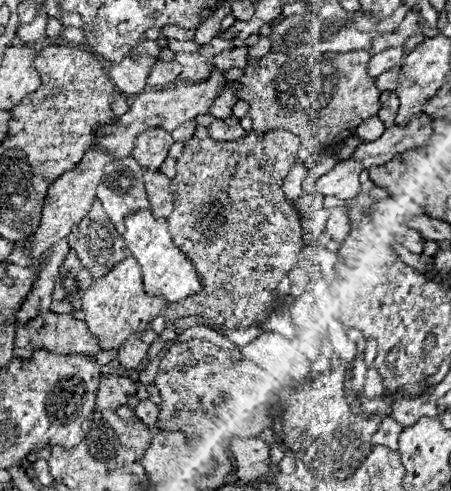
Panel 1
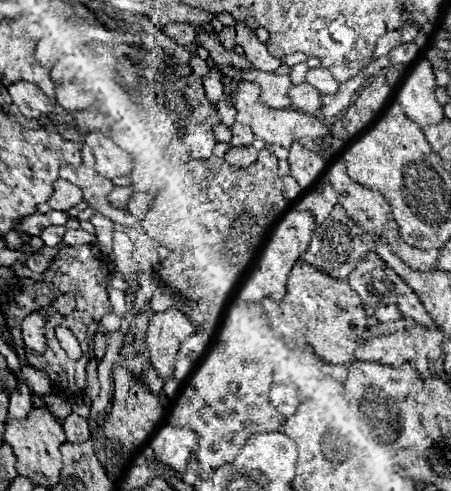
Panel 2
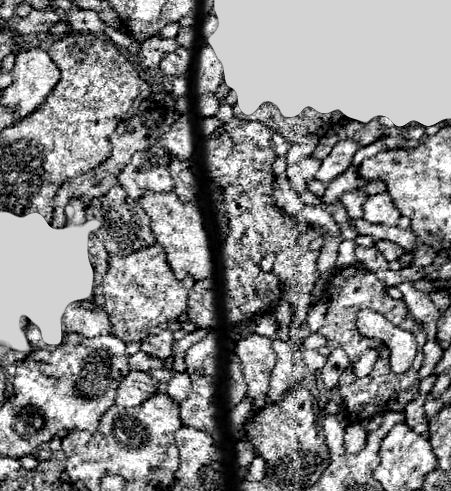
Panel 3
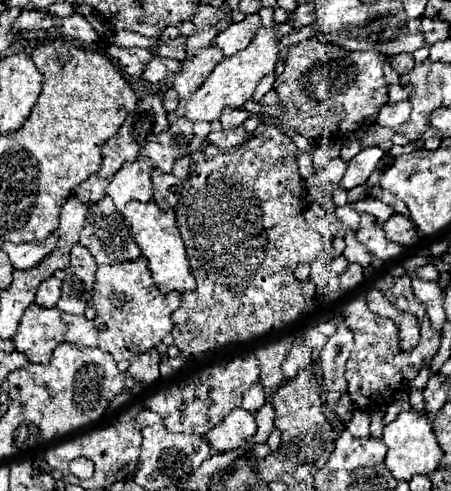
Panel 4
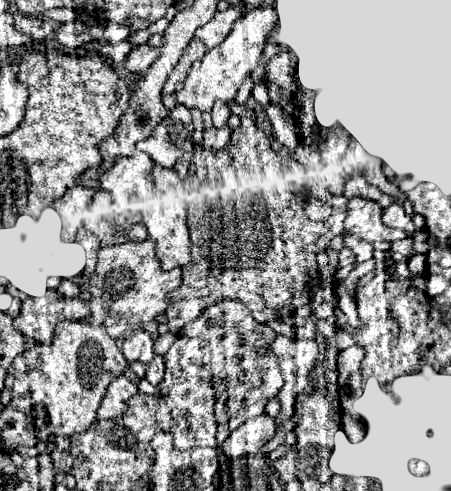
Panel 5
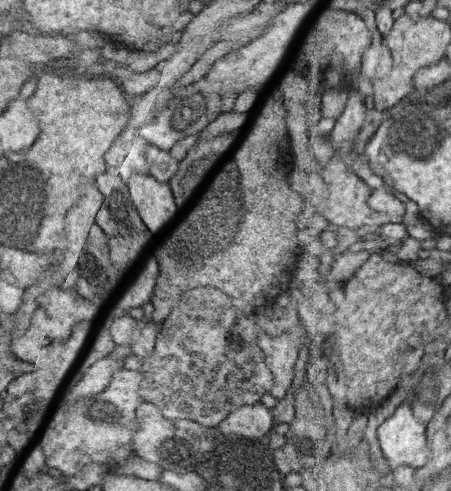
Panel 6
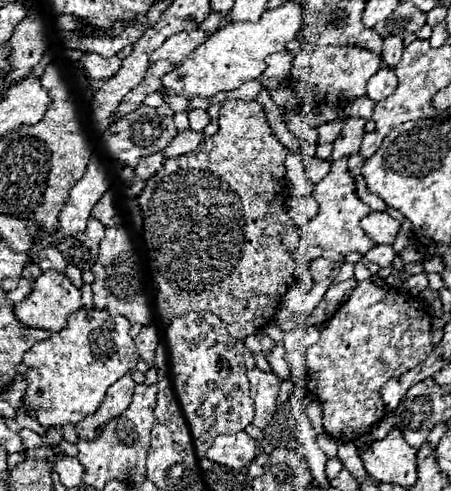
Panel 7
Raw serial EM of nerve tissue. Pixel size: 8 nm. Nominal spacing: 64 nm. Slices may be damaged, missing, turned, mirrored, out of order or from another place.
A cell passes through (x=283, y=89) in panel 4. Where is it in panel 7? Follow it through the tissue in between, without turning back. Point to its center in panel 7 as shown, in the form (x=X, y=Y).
(x=337, y=74)

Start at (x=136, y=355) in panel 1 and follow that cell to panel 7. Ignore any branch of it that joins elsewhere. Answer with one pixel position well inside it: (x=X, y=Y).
(x=147, y=341)

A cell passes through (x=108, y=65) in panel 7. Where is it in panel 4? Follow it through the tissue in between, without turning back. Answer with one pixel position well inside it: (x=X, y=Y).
(x=160, y=69)

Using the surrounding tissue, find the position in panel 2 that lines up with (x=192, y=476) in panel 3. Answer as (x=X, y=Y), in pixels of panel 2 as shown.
(x=278, y=484)

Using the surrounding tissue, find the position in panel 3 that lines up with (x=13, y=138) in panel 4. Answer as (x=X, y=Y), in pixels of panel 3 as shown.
(x=20, y=129)

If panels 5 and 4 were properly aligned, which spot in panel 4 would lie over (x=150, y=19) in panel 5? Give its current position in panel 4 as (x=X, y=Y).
(x=159, y=28)

